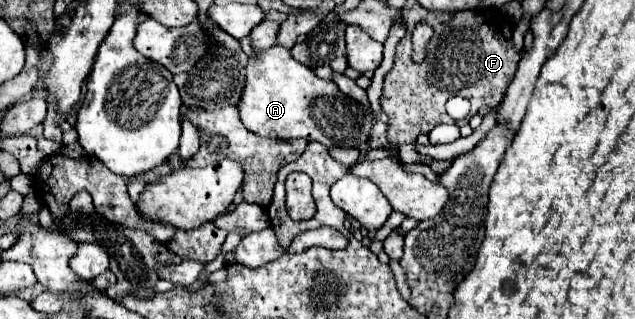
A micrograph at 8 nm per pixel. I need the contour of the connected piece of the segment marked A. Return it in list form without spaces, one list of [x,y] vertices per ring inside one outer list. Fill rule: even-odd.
[[[272,46],[256,52],[256,58],[246,66],[246,86],[238,104],[244,126],[266,138],[306,138],[324,144],[326,148],[366,148],[376,120],[372,110],[366,110],[356,100],[338,90],[332,80],[318,78],[308,66],[296,62],[290,50]]]

